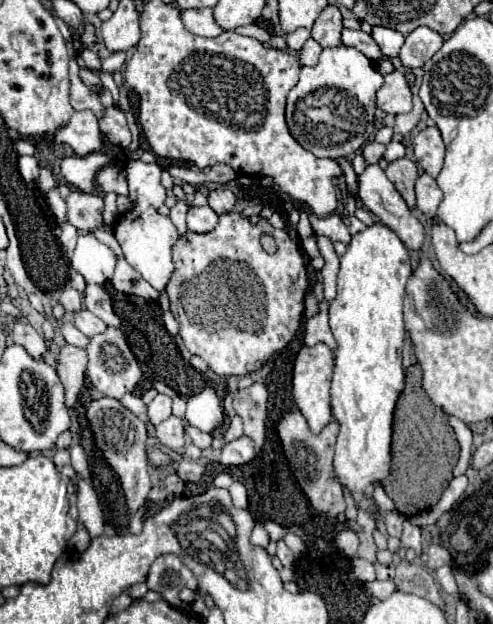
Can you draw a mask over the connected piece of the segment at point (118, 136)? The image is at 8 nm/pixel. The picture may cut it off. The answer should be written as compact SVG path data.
M106 108L106 114L100 120L100 130L108 136L112 144L118 144L122 148L128 148L132 142L126 118L118 108Z

